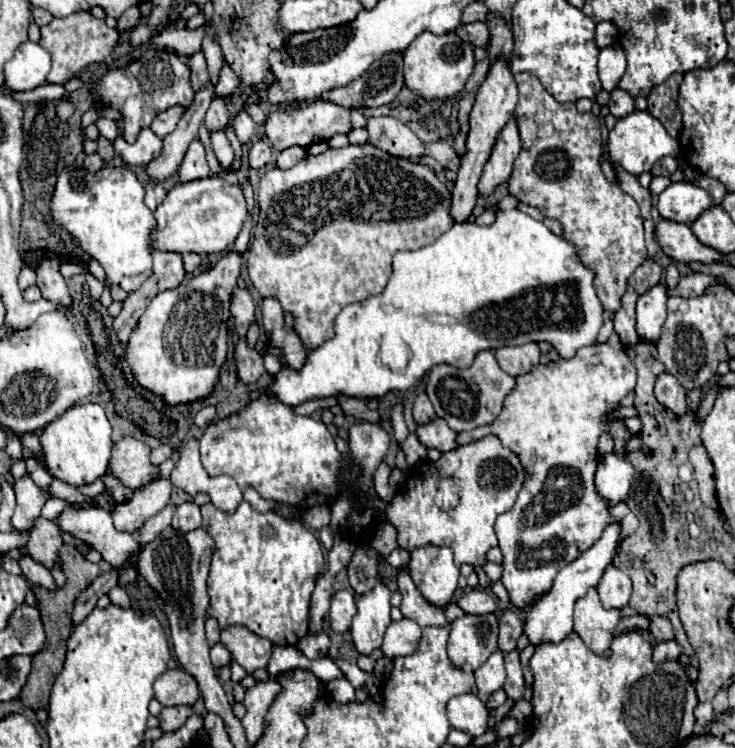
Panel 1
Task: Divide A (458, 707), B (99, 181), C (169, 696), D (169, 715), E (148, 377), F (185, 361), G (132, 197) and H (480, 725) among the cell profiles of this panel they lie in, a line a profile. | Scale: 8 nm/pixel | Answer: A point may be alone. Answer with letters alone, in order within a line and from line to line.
A H
B G
C
D
E F

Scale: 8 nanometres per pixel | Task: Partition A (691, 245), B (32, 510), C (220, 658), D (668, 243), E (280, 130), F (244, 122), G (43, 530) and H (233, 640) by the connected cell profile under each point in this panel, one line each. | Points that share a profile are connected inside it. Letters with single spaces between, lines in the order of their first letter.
A D
B
C
E
F
G
H

